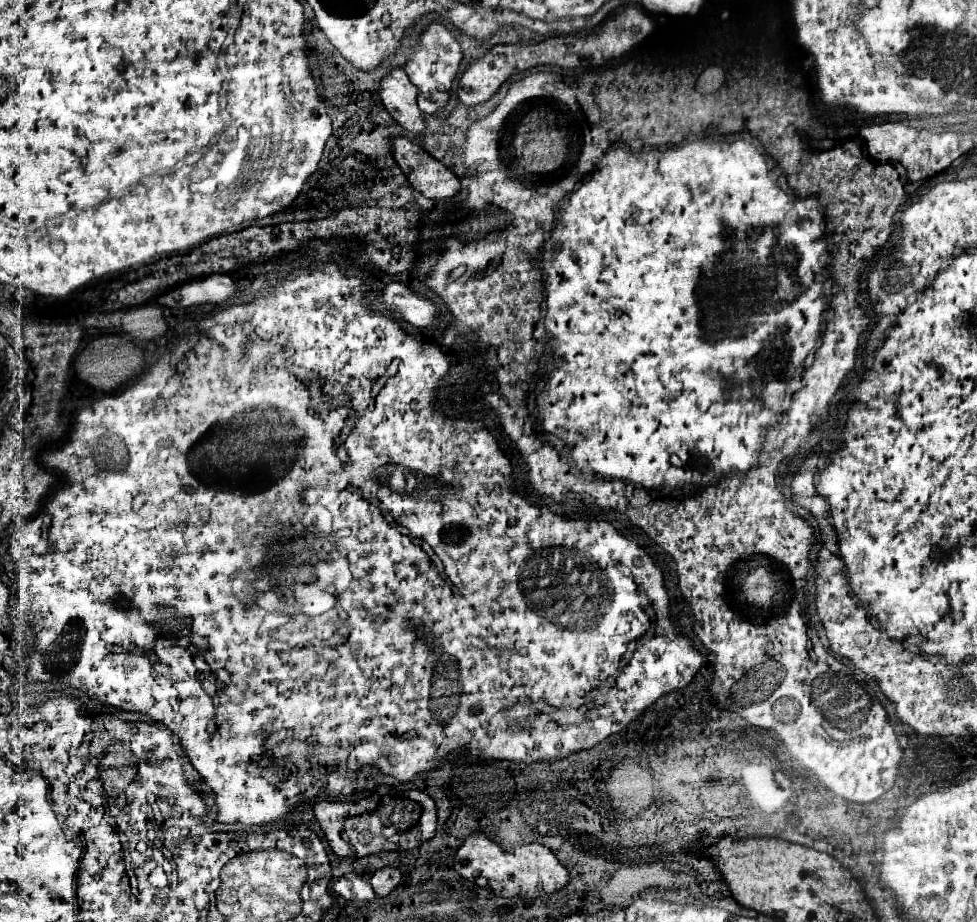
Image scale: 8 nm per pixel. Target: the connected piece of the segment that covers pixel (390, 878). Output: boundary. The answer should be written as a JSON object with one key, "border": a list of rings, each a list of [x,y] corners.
{"border":[[[384,866],[372,874],[370,884],[378,896],[386,896],[400,884],[400,870]]]}

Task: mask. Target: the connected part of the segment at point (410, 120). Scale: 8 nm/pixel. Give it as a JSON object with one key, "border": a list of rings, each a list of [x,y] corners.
{"border":[[[392,68],[378,84],[378,96],[384,108],[392,114],[392,118],[408,128],[410,132],[418,134],[424,128],[422,112],[416,104],[416,86],[408,80],[402,68]]]}

